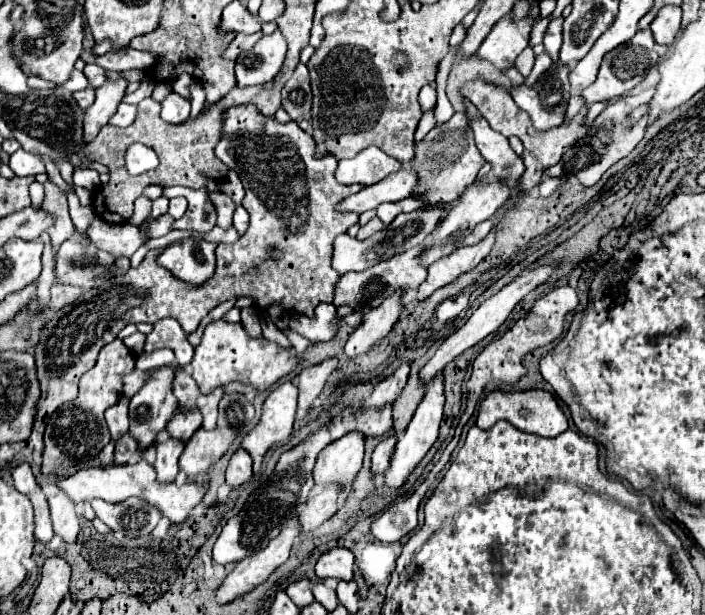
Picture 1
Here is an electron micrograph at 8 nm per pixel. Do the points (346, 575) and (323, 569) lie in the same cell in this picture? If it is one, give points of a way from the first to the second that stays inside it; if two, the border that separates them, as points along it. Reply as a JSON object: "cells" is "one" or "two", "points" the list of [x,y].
{"cells":"one","points":[[335,568]]}

